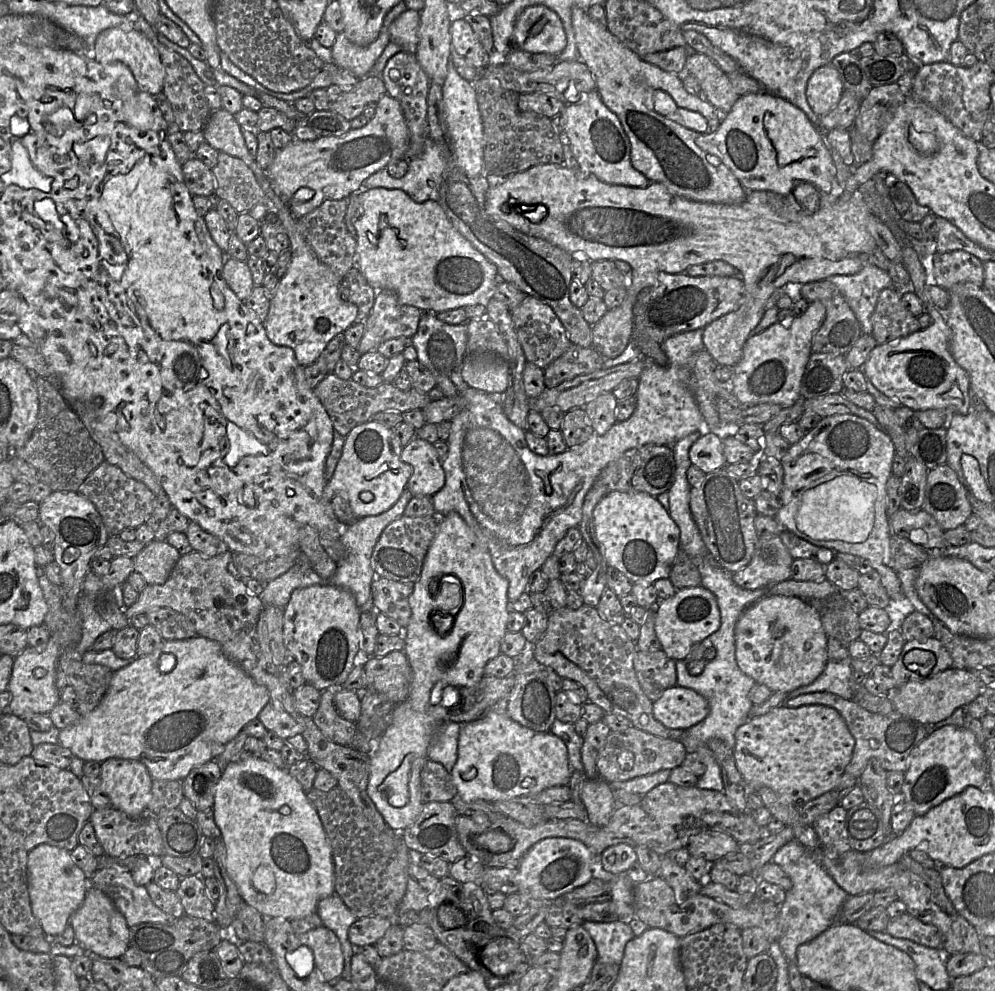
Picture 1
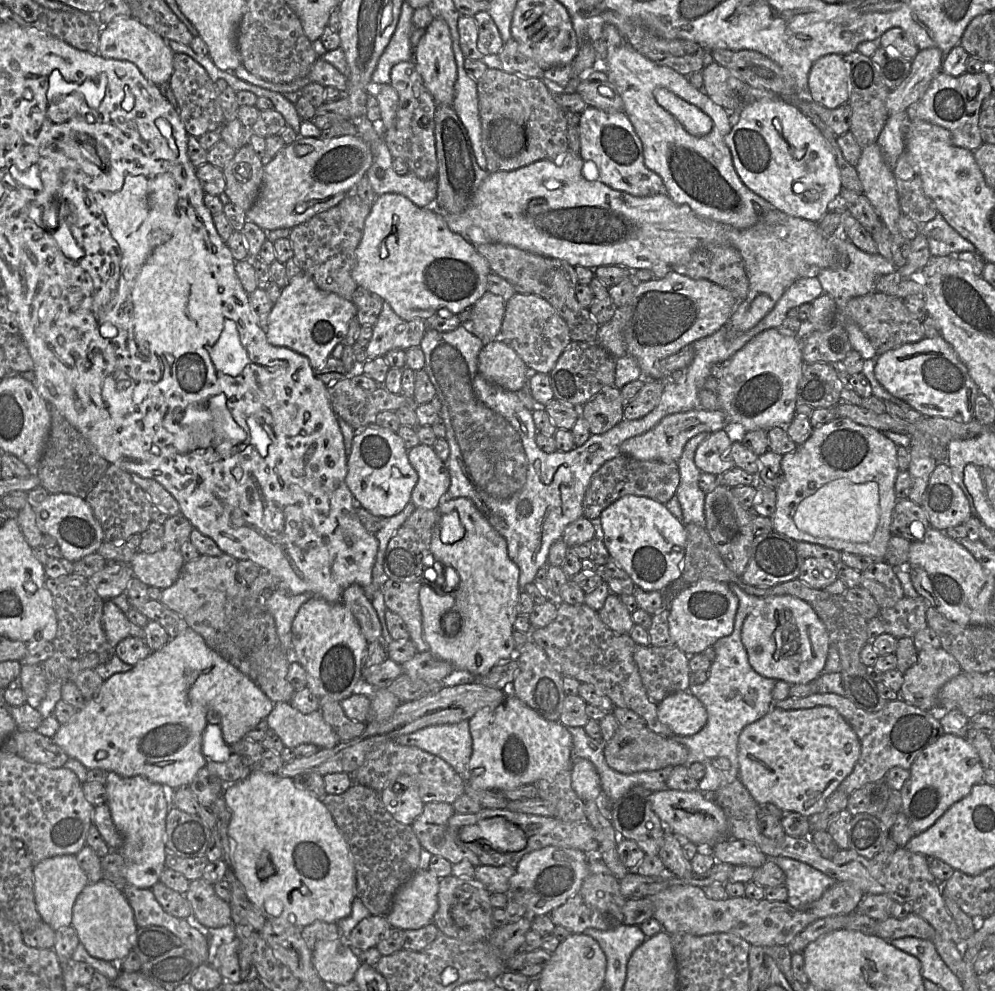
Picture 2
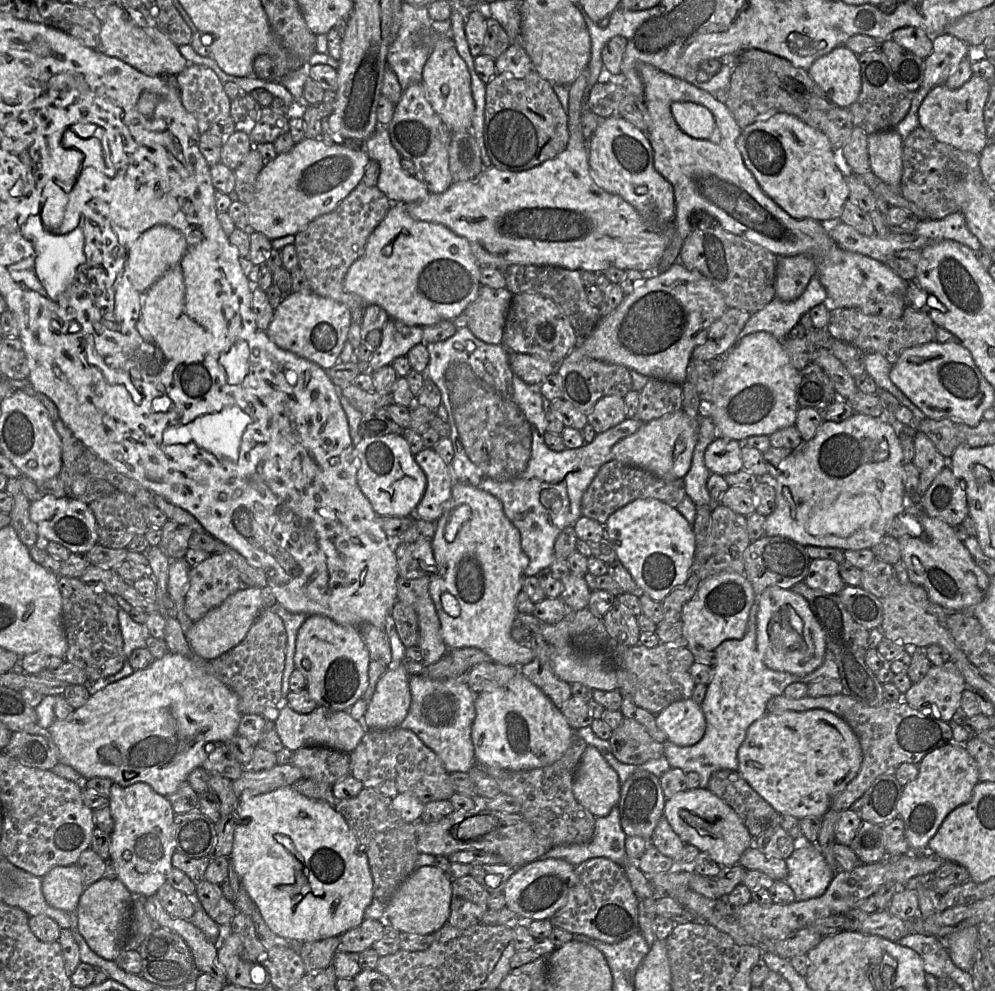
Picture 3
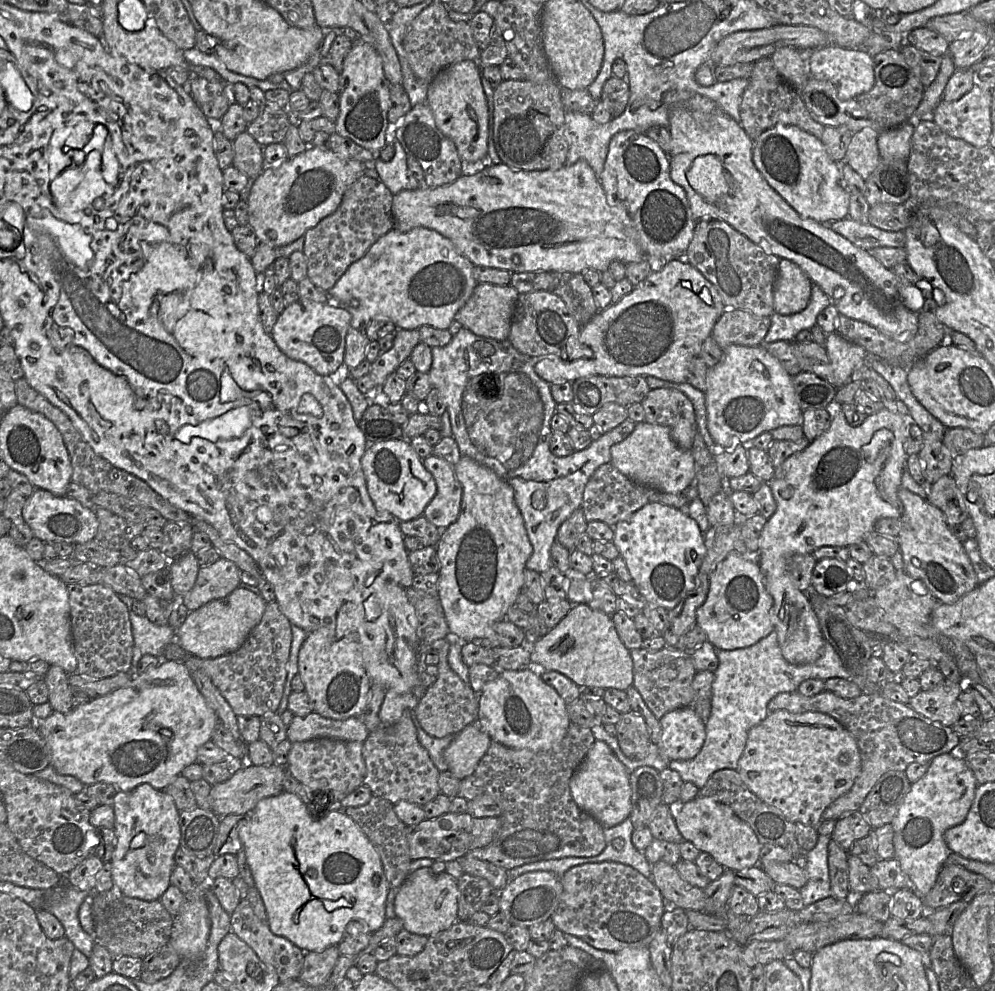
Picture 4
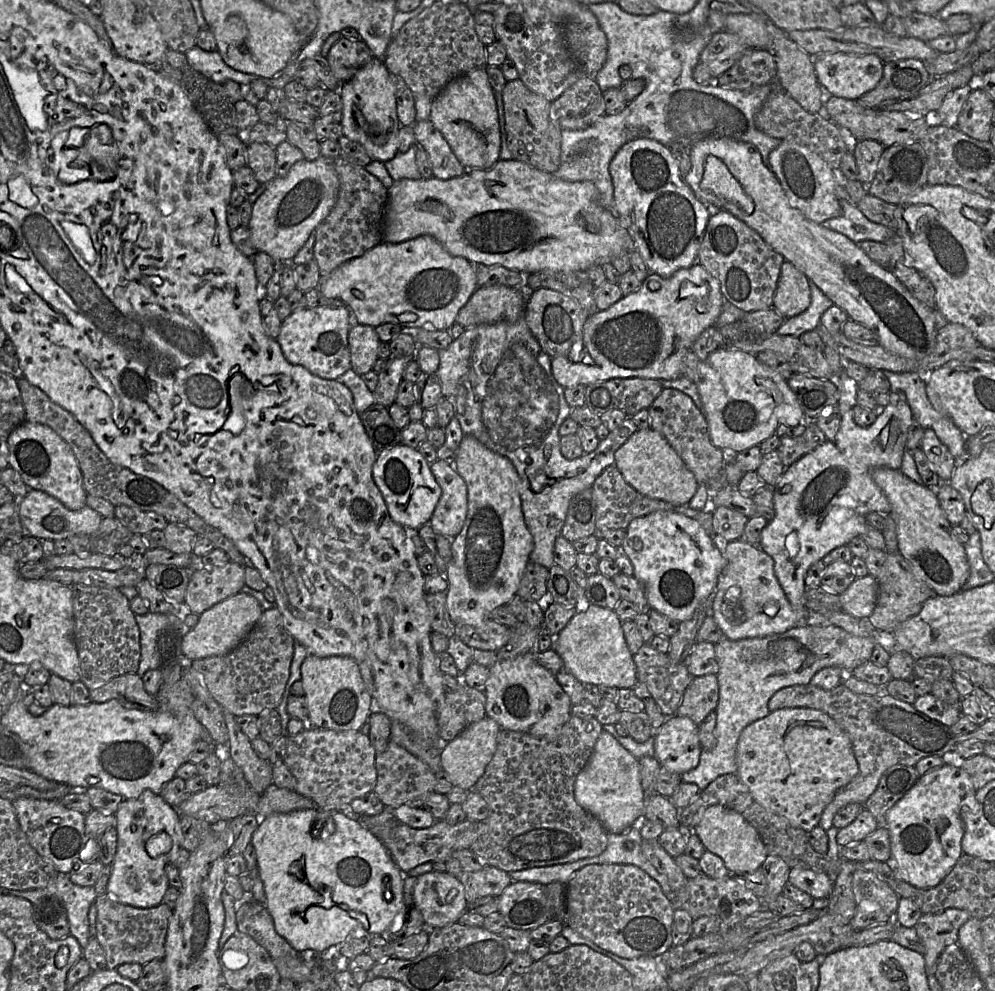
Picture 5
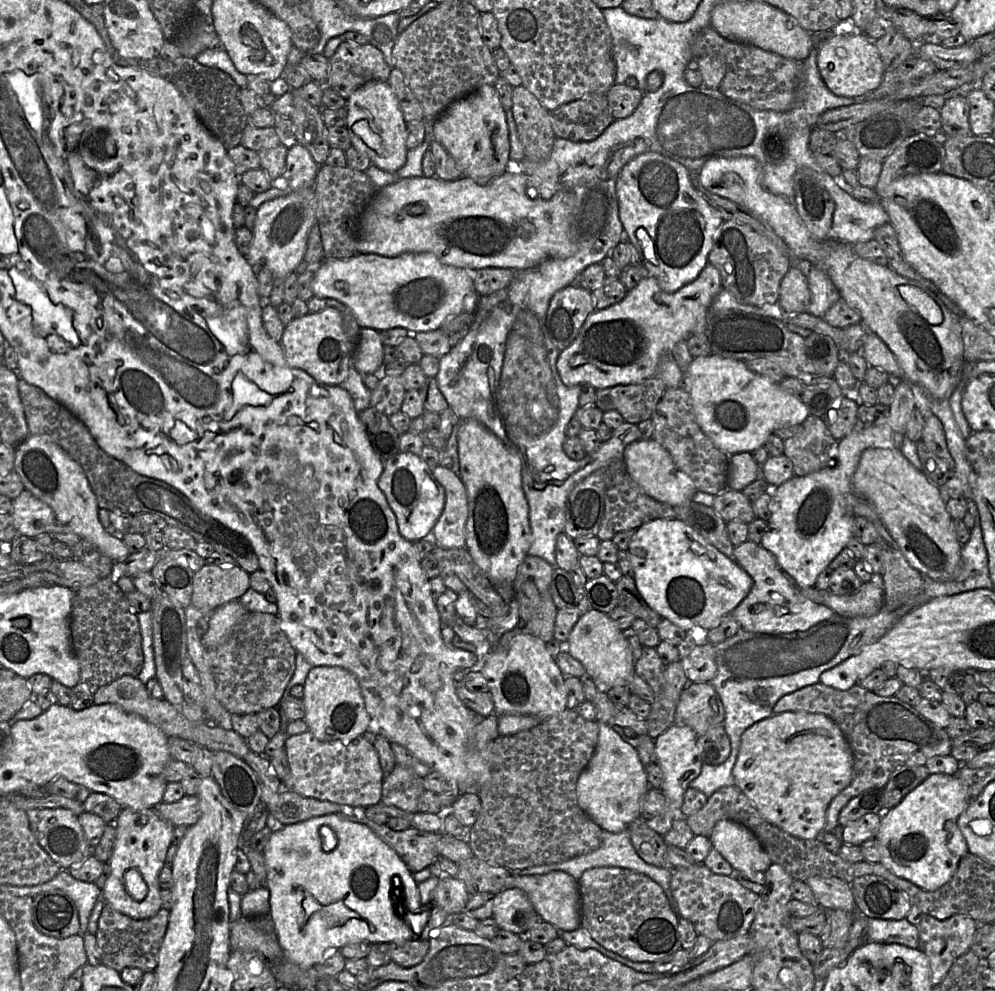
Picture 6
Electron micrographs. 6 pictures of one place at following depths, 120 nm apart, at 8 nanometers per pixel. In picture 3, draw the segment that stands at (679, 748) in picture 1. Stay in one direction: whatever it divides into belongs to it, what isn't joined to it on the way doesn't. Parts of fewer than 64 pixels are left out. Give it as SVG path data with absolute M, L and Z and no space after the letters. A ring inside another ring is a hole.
M623 717L609 738L615 758L624 764L640 765L664 755L662 743L654 740L637 721Z

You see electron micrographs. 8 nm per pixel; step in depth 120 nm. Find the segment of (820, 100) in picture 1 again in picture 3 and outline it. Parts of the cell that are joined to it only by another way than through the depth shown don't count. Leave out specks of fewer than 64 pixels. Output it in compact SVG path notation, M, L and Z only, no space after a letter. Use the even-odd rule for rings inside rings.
M846 46L818 58L807 72L833 105L849 109L858 99L862 86L858 55Z

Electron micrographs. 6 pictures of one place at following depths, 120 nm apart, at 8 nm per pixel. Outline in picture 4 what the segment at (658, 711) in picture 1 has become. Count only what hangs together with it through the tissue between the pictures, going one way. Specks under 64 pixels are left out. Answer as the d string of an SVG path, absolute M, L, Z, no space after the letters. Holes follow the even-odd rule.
M690 707L670 711L659 719L661 735L658 748L667 760L690 760L701 750L706 729L704 721Z

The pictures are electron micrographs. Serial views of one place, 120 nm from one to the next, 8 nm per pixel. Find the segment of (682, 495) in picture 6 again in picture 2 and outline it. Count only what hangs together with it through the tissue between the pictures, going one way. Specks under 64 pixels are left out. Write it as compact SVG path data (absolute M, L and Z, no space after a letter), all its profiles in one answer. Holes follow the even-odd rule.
M699 407L687 412L670 414L665 416L649 431L625 440L620 446L620 451L623 455L629 455L639 460L677 463L685 444L692 437L702 432L714 433L724 429L727 424L727 417L721 410L711 411Z

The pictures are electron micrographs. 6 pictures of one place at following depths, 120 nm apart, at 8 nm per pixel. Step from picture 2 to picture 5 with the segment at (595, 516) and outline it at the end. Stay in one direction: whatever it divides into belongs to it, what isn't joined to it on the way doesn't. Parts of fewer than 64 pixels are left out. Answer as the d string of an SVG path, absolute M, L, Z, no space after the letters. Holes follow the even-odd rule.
M615 465L608 466L595 479L592 485L593 498L596 504L596 529L624 529L635 518L646 516L656 511L669 511L687 514L687 506L676 506L665 501L643 496L625 481Z

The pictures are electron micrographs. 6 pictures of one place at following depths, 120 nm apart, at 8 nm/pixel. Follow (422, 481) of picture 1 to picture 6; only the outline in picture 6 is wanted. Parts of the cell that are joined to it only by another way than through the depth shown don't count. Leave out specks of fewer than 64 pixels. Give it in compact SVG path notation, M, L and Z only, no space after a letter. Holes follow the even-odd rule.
M437 465L432 473L445 490L445 505L432 529L430 539L434 546L464 548L468 518L466 487L449 468Z

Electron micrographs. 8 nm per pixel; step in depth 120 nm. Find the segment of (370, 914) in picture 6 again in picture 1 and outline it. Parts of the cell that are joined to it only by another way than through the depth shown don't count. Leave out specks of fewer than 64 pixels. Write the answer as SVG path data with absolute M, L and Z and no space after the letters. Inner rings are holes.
M243 757L224 766L215 787L214 815L227 850L227 870L243 901L263 917L286 920L304 918L316 912L318 902L334 891L334 866L331 847L319 816L306 797L302 785L287 769L280 769L259 757ZM260 865L268 866L275 876L272 894L257 892L252 876Z

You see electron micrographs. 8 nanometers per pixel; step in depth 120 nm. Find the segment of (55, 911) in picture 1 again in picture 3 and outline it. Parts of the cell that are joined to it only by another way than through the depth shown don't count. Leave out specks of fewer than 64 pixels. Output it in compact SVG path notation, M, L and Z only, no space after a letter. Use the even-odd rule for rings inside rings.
M77 864L54 867L42 877L42 892L46 902L66 912L77 910L84 890L82 871Z

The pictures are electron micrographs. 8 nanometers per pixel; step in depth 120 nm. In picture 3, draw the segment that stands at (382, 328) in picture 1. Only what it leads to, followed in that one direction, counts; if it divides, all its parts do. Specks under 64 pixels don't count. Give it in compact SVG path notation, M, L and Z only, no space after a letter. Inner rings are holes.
M389 318L381 331L381 344L374 350L373 356L369 361L370 371L365 374L372 374L373 371L384 366L391 365L400 356L407 356L409 350L417 344L423 343L423 327L407 326L403 322Z

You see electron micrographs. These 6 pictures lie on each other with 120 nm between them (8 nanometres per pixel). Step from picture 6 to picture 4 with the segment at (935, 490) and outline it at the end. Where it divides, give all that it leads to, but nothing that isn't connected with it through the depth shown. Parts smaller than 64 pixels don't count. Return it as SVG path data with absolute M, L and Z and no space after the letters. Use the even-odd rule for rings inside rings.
M904 487L898 490L903 504L898 534L904 571L922 581L940 603L953 604L975 589L979 583L963 544L954 536L943 513L934 505Z

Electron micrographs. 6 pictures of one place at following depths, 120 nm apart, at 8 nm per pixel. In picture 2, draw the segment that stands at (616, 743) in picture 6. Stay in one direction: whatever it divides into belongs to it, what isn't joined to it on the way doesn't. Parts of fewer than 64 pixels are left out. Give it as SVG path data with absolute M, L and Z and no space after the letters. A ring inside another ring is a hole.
M574 758L571 765L572 788L585 801L595 801L602 792L600 777L594 764L584 758Z

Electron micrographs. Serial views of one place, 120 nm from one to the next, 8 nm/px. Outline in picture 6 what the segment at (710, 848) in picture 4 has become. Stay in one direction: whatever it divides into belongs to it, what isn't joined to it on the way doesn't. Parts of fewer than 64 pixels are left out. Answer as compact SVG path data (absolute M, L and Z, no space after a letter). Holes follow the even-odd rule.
M718 821L709 840L734 870L765 872L772 863L754 833L739 822Z

